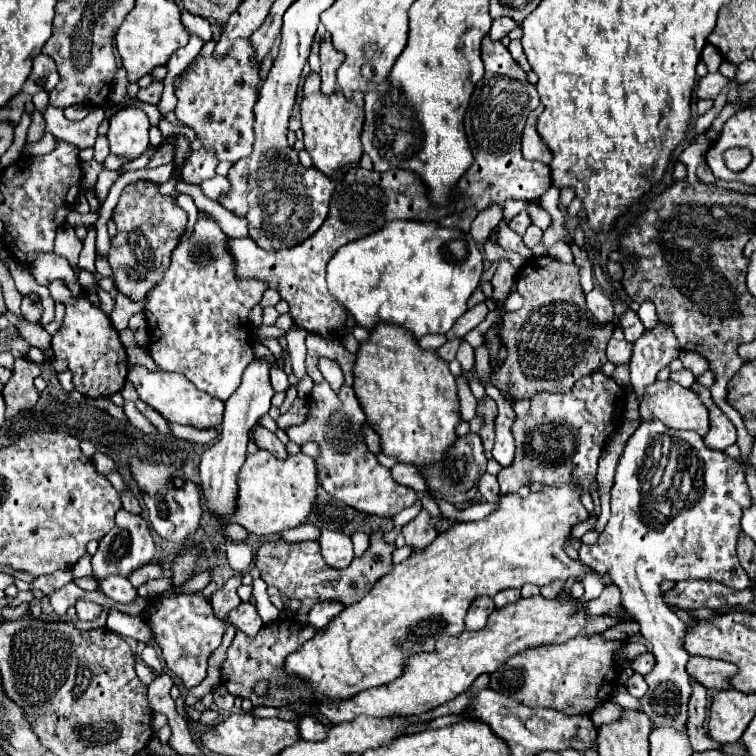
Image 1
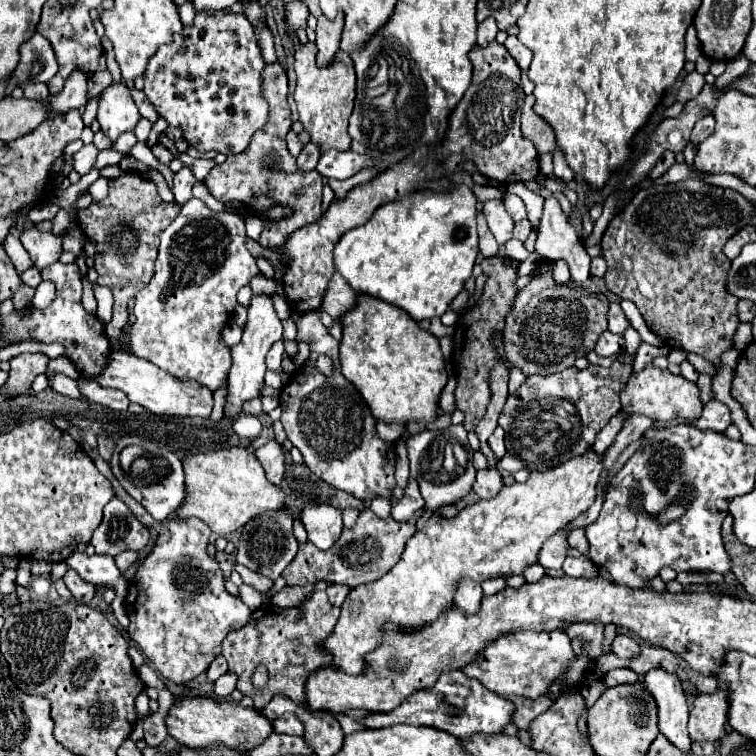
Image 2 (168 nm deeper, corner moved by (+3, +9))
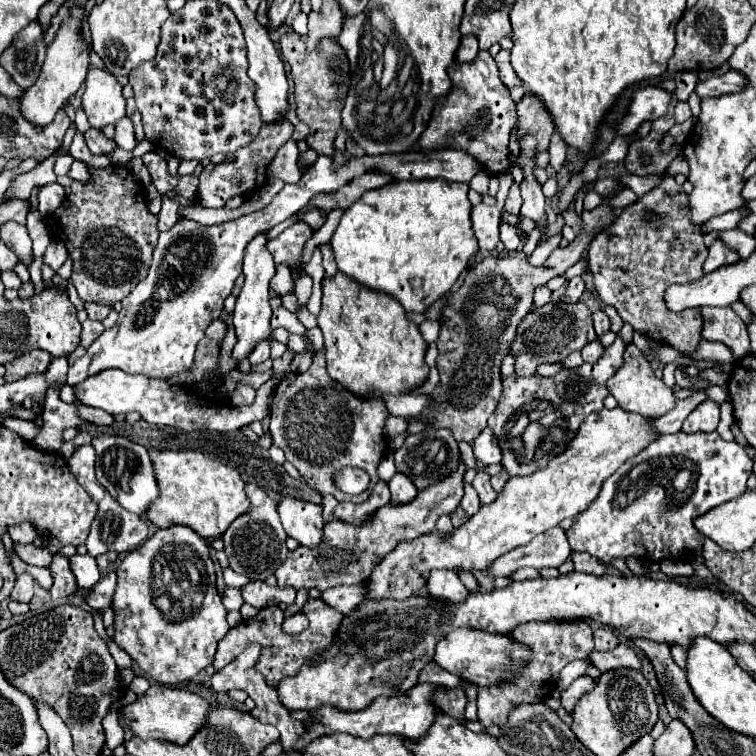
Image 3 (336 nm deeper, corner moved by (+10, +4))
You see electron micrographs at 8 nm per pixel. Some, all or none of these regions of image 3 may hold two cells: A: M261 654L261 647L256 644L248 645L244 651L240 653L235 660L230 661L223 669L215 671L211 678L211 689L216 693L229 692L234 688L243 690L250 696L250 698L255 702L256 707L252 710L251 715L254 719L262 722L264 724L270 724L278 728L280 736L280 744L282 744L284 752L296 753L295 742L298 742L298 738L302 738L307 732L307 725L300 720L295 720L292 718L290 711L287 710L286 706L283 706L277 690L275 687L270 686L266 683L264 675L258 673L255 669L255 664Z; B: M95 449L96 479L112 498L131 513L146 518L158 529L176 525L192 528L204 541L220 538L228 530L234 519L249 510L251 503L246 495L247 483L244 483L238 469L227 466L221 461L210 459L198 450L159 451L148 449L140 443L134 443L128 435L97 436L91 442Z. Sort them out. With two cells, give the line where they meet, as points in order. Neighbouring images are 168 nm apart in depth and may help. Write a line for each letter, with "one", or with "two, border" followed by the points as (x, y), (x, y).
A: one
B: two, border (149, 449), (158, 496), (146, 511), (146, 517)

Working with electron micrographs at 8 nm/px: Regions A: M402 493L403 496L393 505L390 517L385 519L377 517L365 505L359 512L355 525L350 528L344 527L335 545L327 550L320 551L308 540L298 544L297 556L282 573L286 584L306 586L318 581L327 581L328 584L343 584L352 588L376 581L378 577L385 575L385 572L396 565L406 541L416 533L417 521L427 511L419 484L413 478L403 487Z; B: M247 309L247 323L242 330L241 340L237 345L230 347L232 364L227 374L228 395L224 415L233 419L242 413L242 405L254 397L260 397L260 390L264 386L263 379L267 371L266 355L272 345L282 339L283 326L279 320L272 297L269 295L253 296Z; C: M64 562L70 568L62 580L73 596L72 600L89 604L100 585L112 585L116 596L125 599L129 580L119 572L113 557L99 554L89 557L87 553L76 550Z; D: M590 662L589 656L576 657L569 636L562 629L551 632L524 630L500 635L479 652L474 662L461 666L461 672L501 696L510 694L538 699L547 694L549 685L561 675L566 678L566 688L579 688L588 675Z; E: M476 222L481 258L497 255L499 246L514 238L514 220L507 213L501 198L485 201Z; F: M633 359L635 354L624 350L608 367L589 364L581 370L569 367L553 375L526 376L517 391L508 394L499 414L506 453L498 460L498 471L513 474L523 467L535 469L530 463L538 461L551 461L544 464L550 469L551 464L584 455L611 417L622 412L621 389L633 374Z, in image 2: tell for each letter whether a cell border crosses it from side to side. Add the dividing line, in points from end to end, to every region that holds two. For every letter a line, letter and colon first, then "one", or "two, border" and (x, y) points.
A: two, border (424, 506), (405, 520), (395, 520), (390, 517)
B: one
C: two, border (69, 568), (72, 568), (83, 579), (96, 587)
D: one
E: two, border (482, 211), (485, 224), (499, 245)
F: one

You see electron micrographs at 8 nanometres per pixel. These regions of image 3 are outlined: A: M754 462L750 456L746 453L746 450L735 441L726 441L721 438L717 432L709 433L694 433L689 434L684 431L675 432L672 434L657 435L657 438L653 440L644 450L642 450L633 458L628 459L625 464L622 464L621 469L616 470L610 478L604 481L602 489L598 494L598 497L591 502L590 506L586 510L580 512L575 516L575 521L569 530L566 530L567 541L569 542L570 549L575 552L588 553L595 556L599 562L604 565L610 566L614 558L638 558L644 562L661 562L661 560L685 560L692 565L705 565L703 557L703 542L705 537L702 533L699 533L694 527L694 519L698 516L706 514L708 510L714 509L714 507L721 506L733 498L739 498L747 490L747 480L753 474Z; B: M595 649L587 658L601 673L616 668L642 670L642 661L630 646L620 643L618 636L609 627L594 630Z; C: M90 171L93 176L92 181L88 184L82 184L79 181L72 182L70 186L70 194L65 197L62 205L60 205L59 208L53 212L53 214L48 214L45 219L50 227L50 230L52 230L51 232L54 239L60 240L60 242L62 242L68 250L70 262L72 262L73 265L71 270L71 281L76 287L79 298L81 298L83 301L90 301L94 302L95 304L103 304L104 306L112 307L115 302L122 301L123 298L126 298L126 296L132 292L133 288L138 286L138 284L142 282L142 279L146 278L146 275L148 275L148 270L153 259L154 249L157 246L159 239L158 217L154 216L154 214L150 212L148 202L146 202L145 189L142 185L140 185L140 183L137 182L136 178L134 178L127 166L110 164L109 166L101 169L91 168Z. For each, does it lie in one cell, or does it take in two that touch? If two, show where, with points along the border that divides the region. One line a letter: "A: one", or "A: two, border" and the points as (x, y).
A: one
B: two, border (621, 643), (613, 649), (605, 651), (595, 649)
C: one

